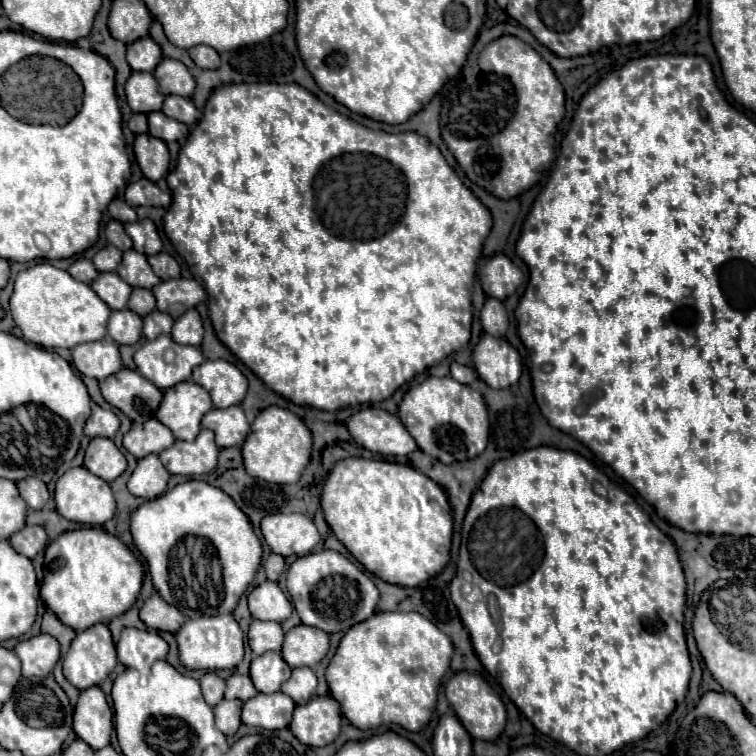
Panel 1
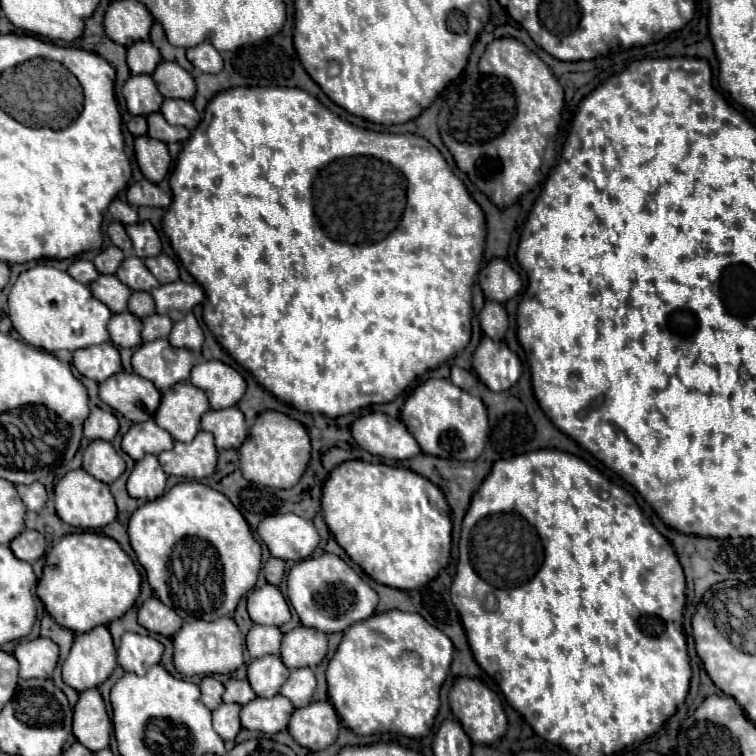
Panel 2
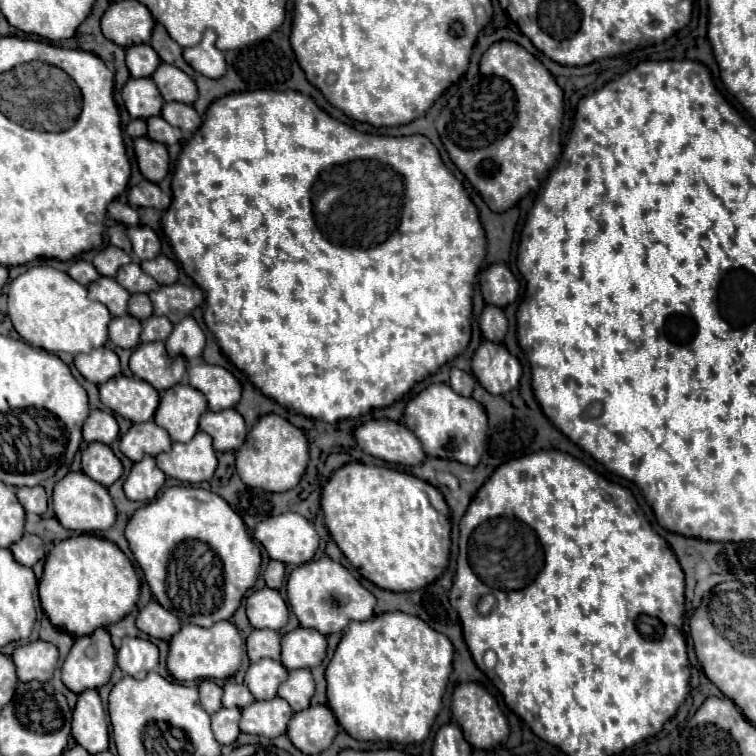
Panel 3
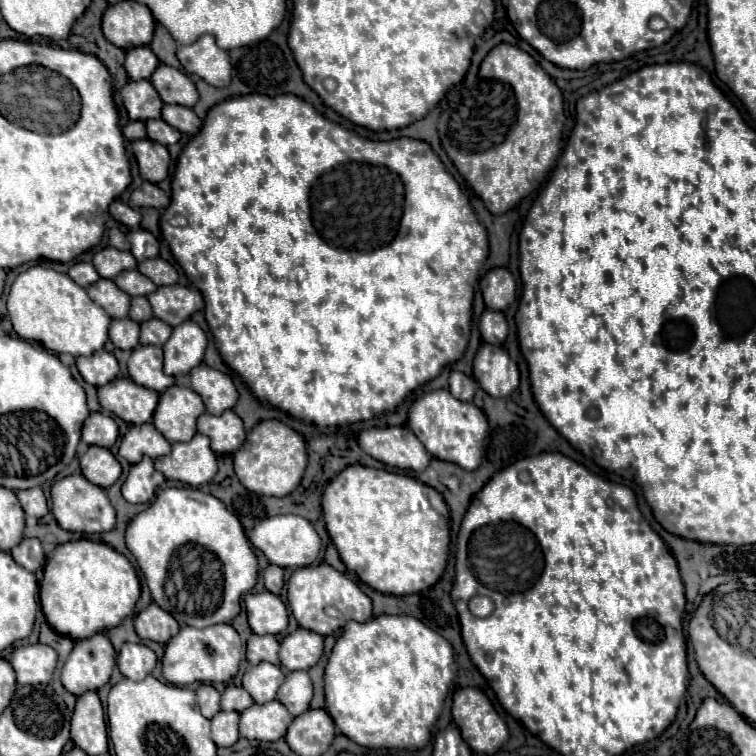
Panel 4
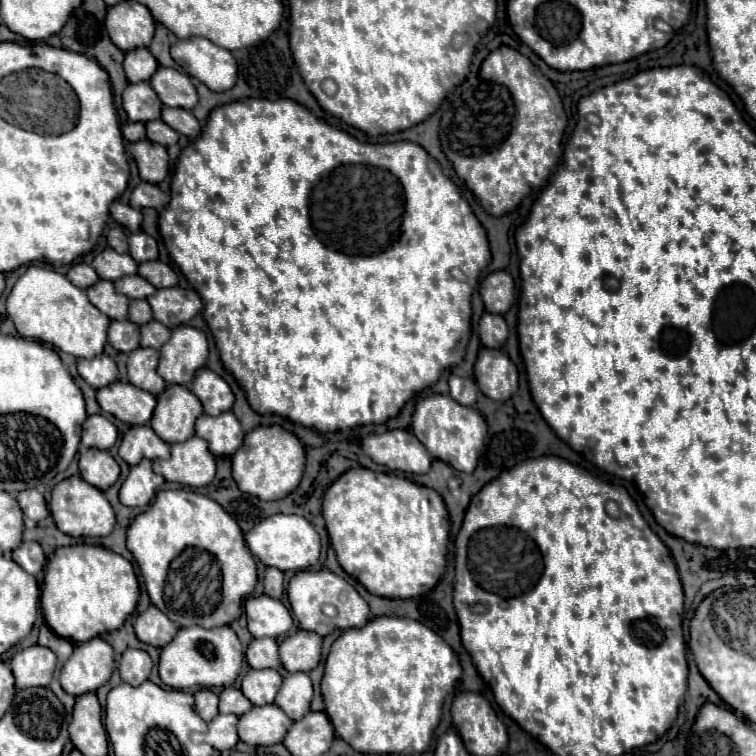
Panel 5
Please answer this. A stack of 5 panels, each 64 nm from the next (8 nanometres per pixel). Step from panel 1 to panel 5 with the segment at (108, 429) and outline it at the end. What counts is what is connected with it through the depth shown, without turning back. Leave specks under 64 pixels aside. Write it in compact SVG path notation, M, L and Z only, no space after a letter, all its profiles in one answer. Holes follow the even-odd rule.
M96 414L96 416L88 416L88 420L84 422L82 444L86 448L110 450L112 444L116 442L116 438L118 438L118 430L108 418Z

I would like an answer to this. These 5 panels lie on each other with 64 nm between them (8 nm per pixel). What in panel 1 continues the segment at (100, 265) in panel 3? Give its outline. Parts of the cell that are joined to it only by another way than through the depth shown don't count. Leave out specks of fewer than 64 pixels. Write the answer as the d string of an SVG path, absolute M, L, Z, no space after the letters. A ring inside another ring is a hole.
M106 244L106 246L92 258L92 262L94 262L94 266L96 266L98 272L114 272L116 266L120 264L120 260L122 260L122 252L120 252L116 246L112 246L112 244Z

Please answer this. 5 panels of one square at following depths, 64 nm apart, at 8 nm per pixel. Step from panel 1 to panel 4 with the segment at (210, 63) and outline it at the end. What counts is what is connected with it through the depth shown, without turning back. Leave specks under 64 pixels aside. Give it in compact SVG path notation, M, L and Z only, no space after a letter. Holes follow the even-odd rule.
M200 36L196 42L188 46L176 48L176 58L184 66L186 72L200 76L208 84L216 88L224 88L230 84L232 64L226 50L218 48L214 36Z

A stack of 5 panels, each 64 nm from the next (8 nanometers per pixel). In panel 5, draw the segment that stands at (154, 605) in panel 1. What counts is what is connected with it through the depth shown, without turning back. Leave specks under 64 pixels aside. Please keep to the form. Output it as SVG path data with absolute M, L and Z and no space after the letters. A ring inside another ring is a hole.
M150 606L136 618L134 632L140 642L162 648L172 642L178 632L178 626L172 624L172 620L168 620L168 616L164 616L156 606Z

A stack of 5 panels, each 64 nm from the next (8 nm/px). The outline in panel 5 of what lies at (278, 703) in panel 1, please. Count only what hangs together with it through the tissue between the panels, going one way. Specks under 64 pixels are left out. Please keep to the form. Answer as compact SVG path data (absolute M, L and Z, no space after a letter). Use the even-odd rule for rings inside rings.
M276 704L254 706L252 712L240 716L238 738L252 746L272 746L284 740L292 720L276 708Z

